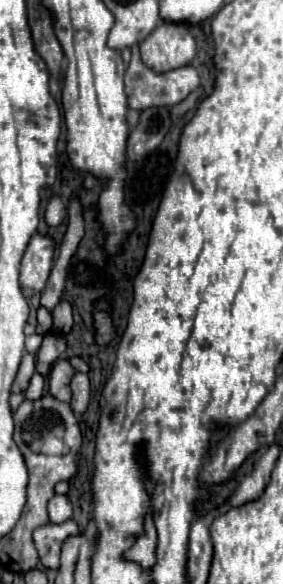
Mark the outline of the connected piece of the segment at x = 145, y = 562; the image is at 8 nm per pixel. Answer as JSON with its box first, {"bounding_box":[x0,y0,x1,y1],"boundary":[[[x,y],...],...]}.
{"bounding_box":[126,516,156,568],"boundary":[[[146,516],[144,530],[144,536],[140,536],[136,544],[126,552],[126,558],[138,562],[144,568],[150,568],[156,562],[156,528],[152,524],[152,516]]]}

